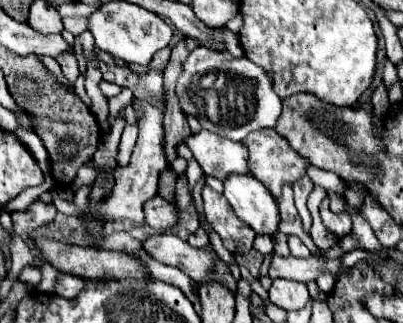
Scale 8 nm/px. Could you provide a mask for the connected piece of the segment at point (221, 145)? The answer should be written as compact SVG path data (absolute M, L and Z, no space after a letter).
M201 130L199 134L191 134L185 144L191 148L193 158L197 160L197 164L203 170L203 176L197 180L197 184L193 186L193 202L195 208L199 212L199 222L201 228L207 230L207 226L203 224L203 200L201 200L201 190L205 186L205 180L209 176L225 182L227 176L233 174L241 174L241 176L251 176L249 164L247 164L247 148L241 142L233 142L227 138L221 138L215 132L207 132Z

